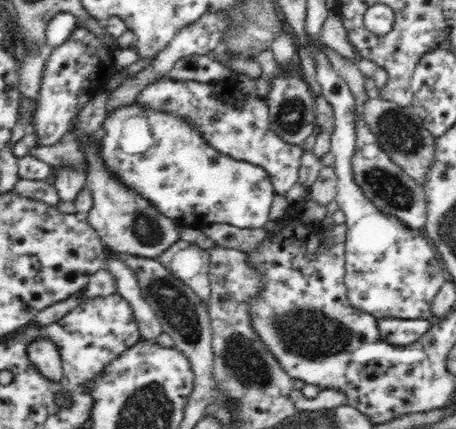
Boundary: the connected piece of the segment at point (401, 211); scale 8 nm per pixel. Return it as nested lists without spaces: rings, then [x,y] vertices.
[[[361,111],[356,113],[354,121],[356,145],[352,156],[352,173],[366,197],[387,216],[396,216],[411,228],[425,227],[427,220],[427,200],[424,199],[425,189],[404,173],[404,170],[389,159],[374,133],[364,122]]]

